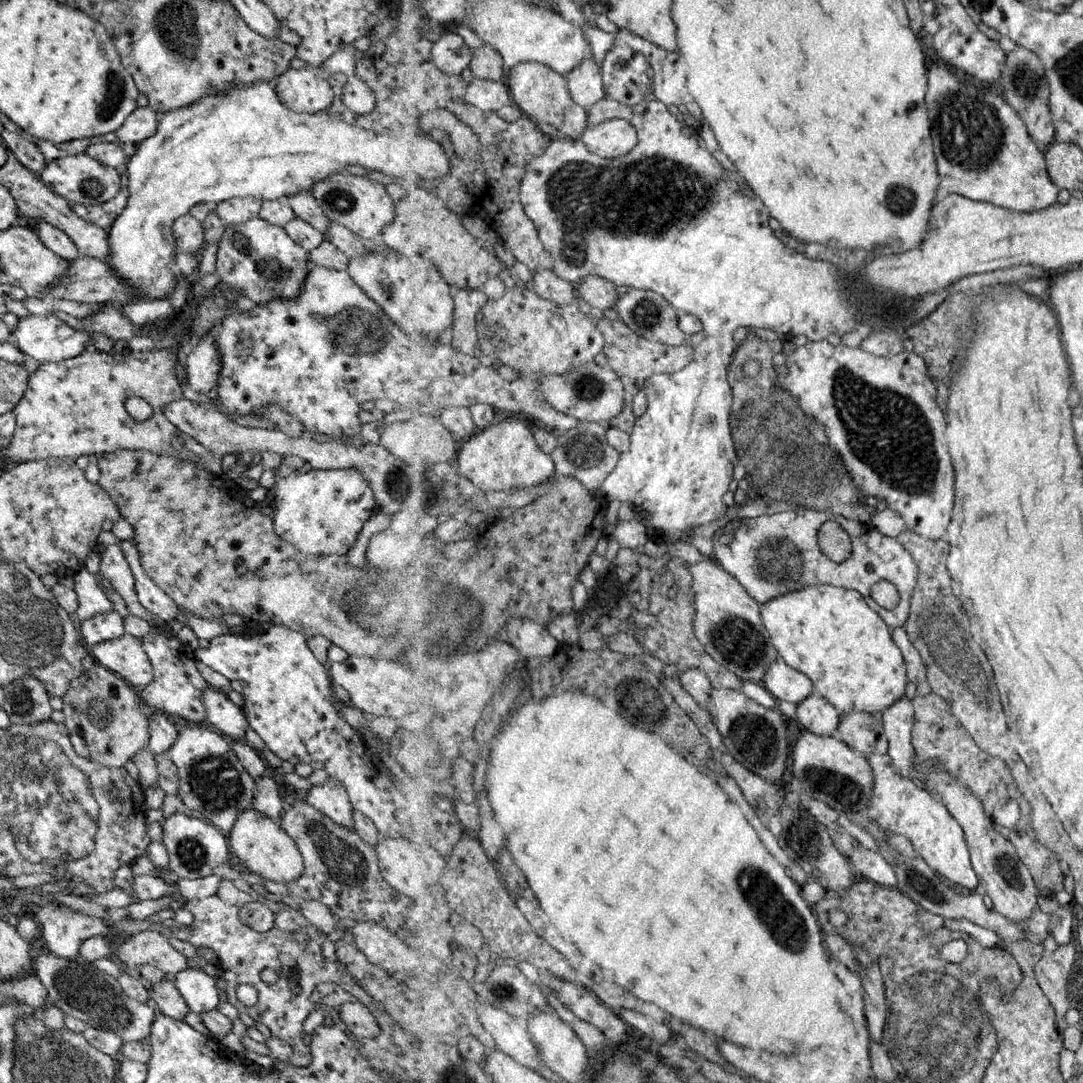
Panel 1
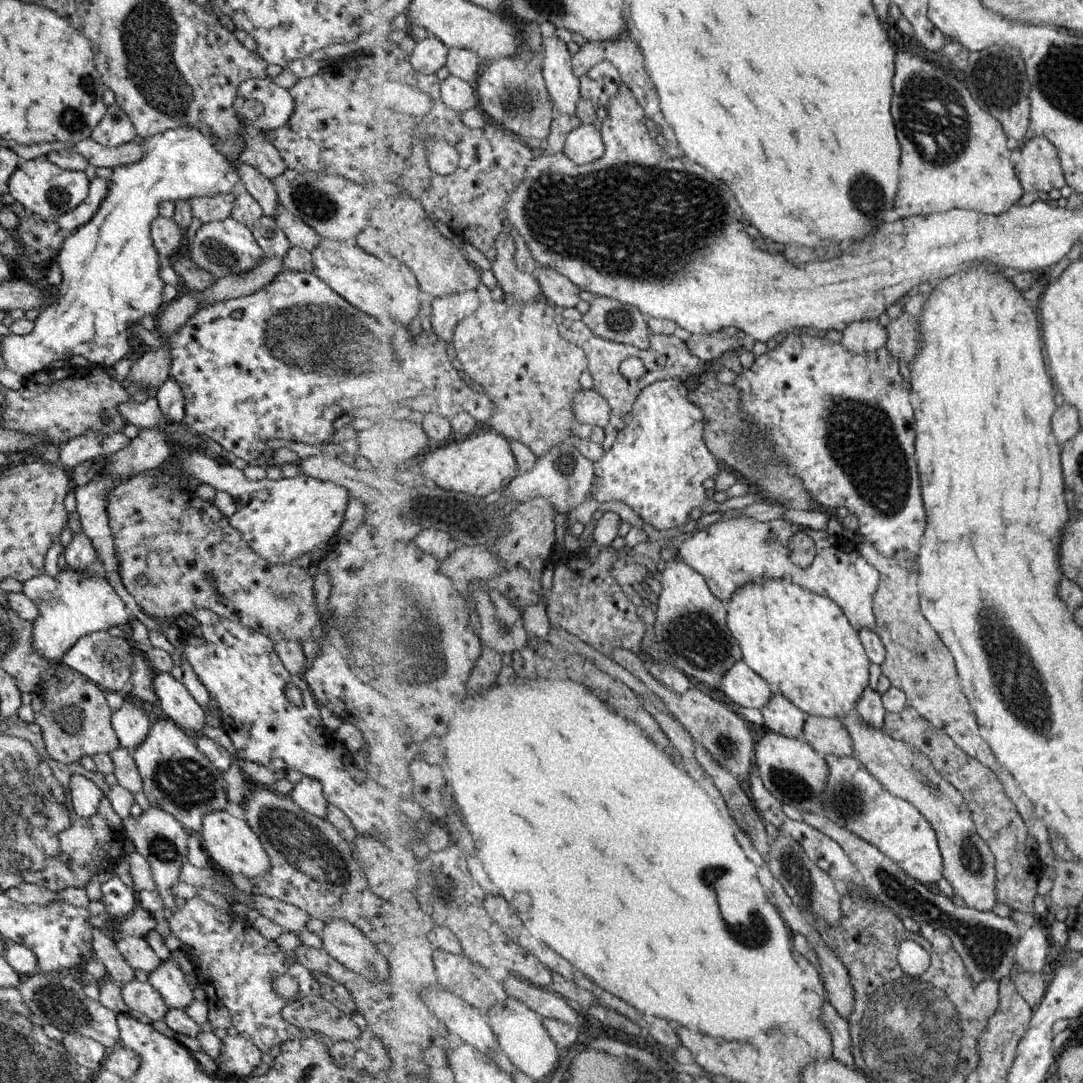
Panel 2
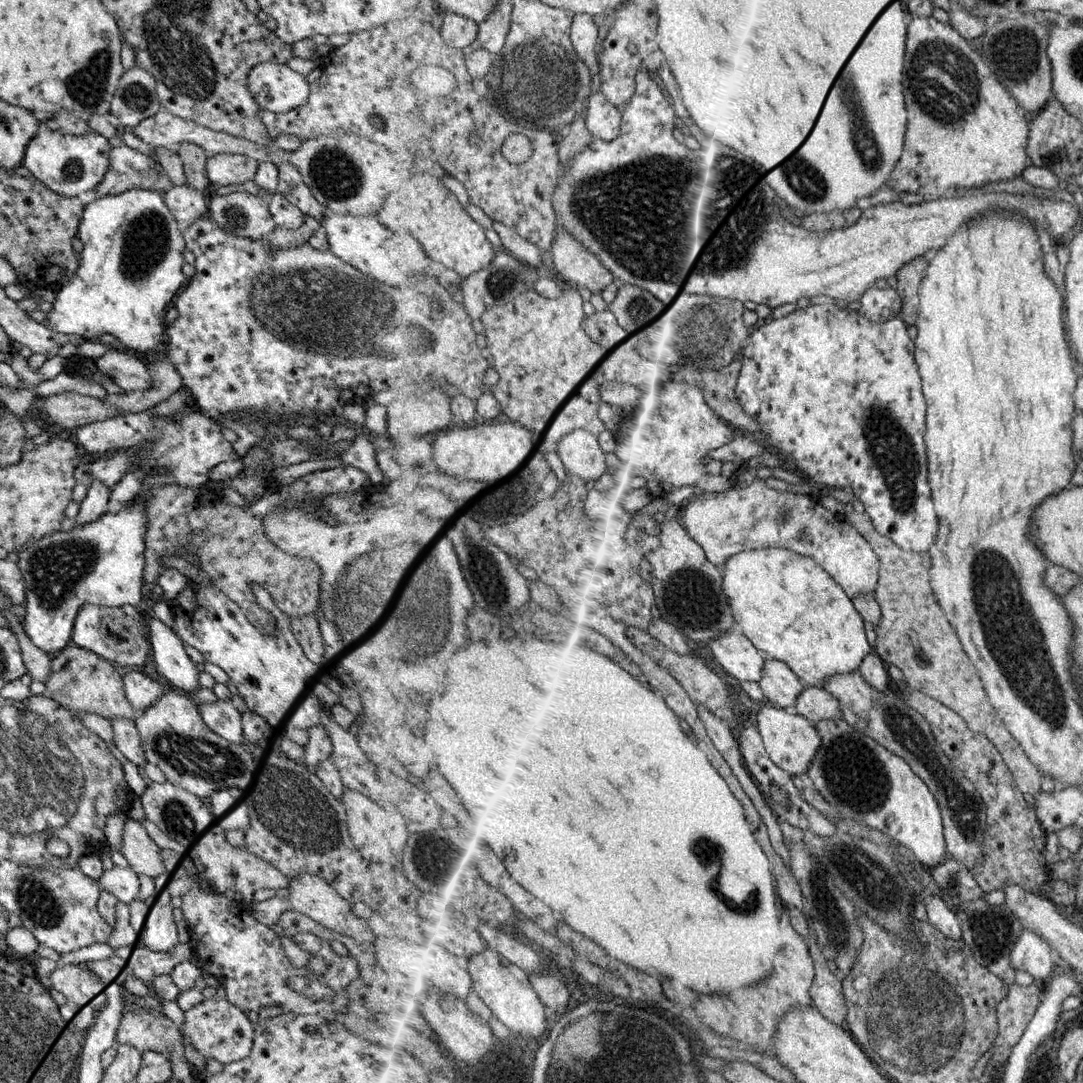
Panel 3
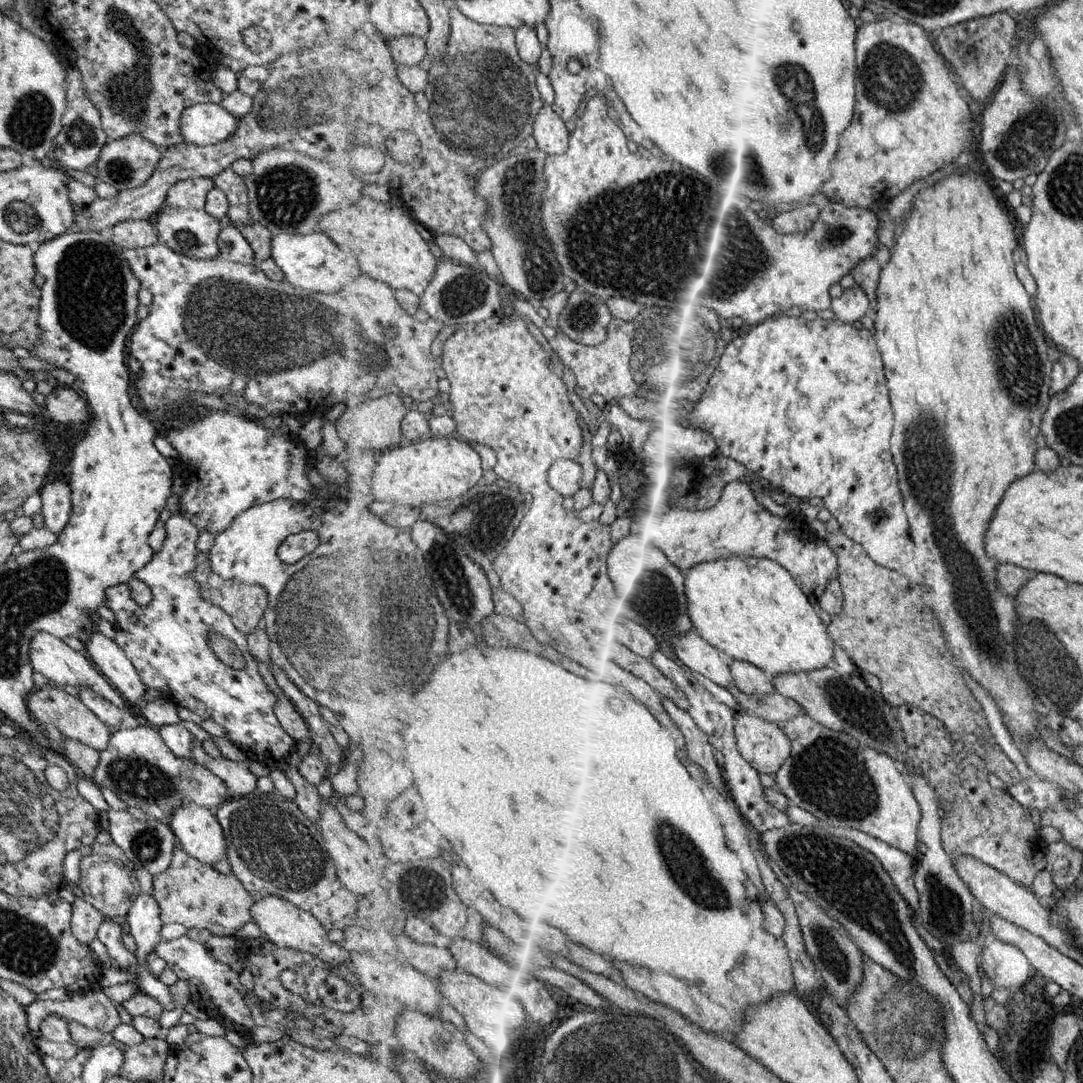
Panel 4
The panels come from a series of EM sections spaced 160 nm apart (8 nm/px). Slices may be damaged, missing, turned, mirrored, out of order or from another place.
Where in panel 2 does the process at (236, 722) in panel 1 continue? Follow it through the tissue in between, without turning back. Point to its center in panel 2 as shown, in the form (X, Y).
(175, 703)

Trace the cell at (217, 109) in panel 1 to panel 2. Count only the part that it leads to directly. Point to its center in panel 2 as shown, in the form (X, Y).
(110, 271)

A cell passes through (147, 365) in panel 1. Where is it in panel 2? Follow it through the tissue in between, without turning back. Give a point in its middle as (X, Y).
(56, 404)

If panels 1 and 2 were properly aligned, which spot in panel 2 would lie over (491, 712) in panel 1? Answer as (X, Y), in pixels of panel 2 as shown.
(463, 724)

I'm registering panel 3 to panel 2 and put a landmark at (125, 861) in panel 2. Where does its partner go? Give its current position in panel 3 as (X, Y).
(134, 843)

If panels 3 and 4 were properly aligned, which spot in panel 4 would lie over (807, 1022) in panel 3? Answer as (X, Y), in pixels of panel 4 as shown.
(795, 1032)

